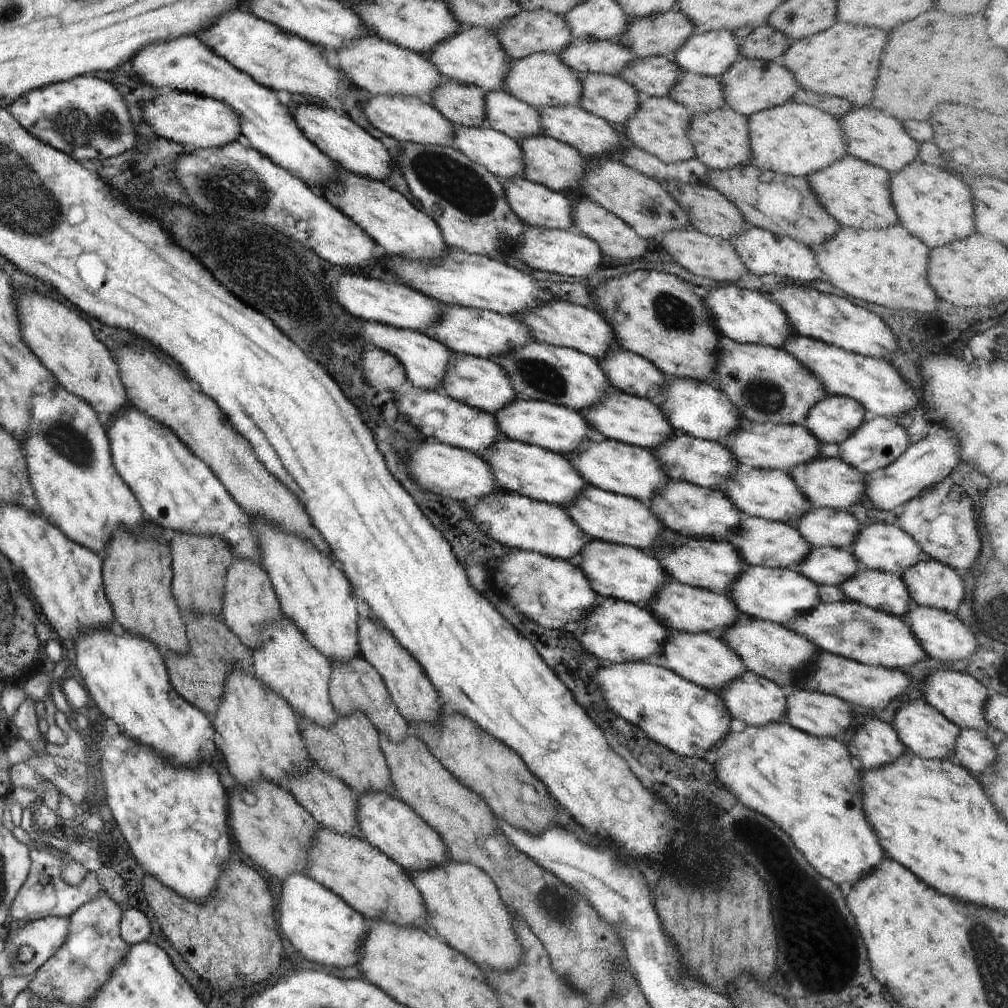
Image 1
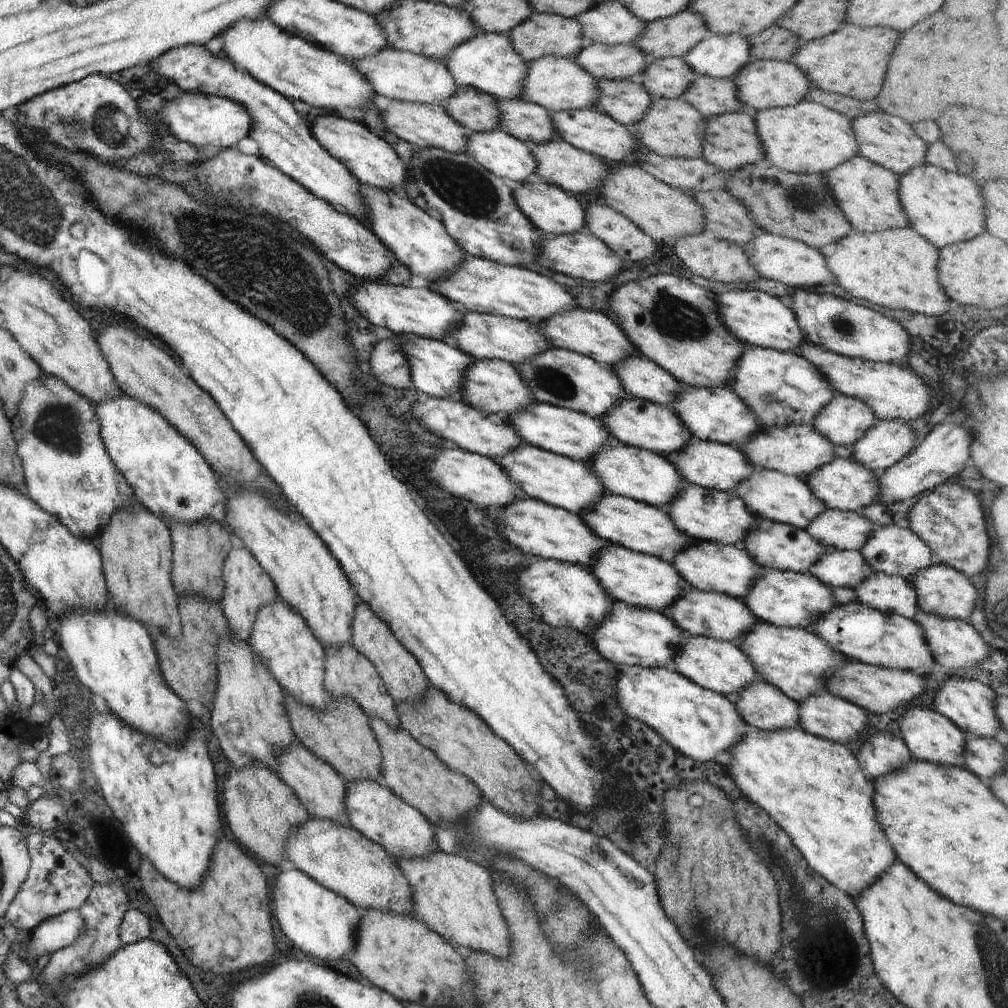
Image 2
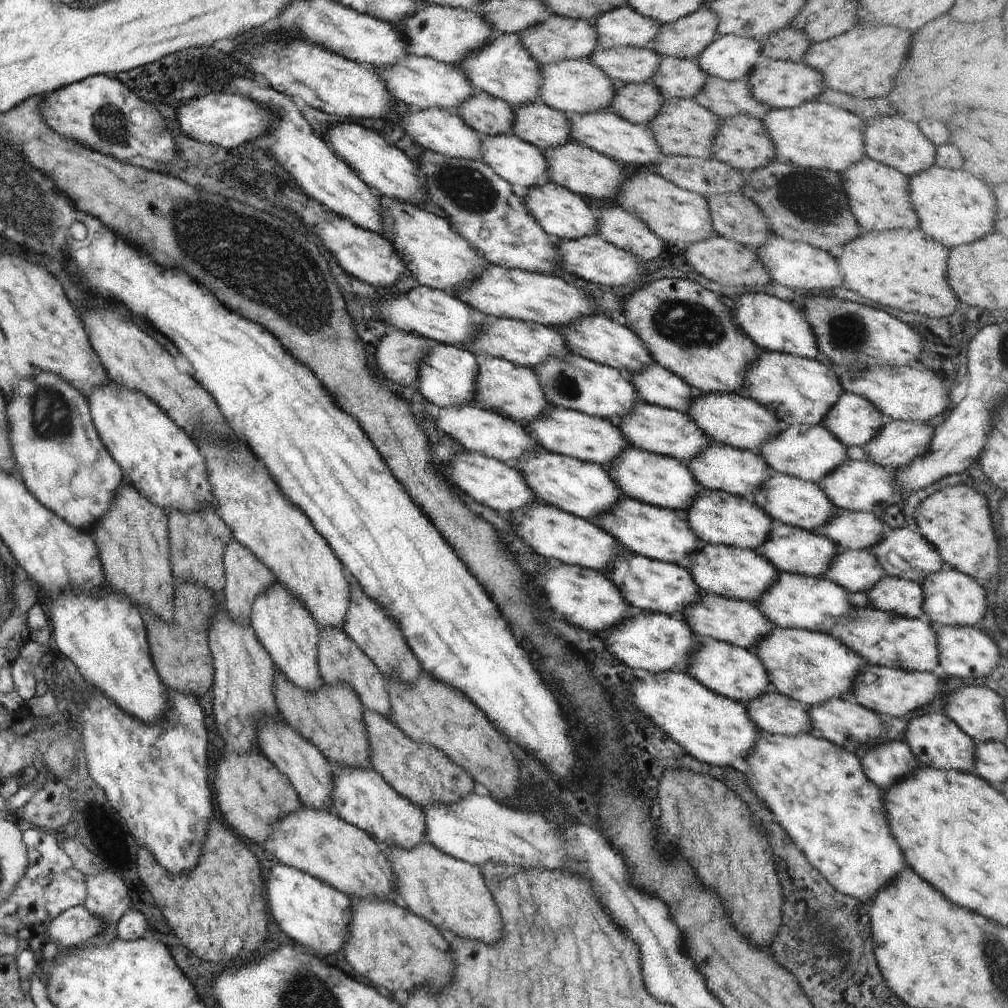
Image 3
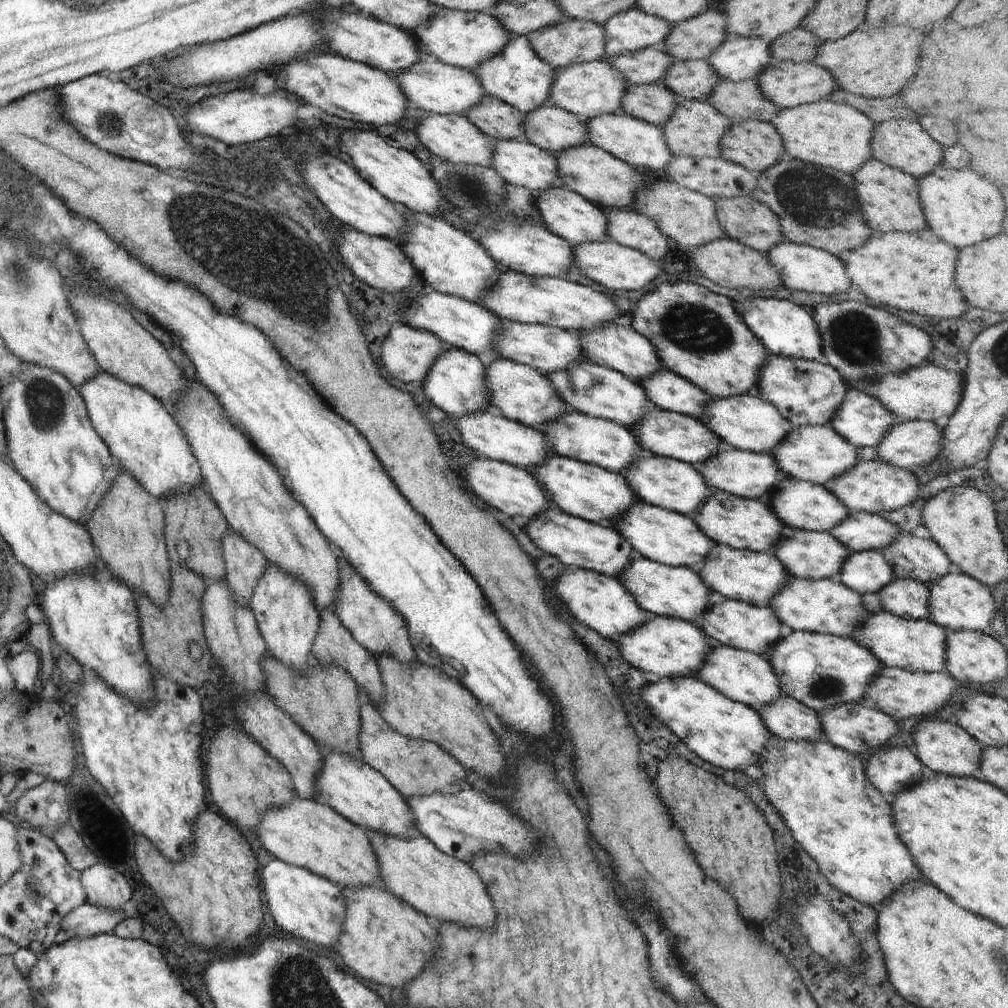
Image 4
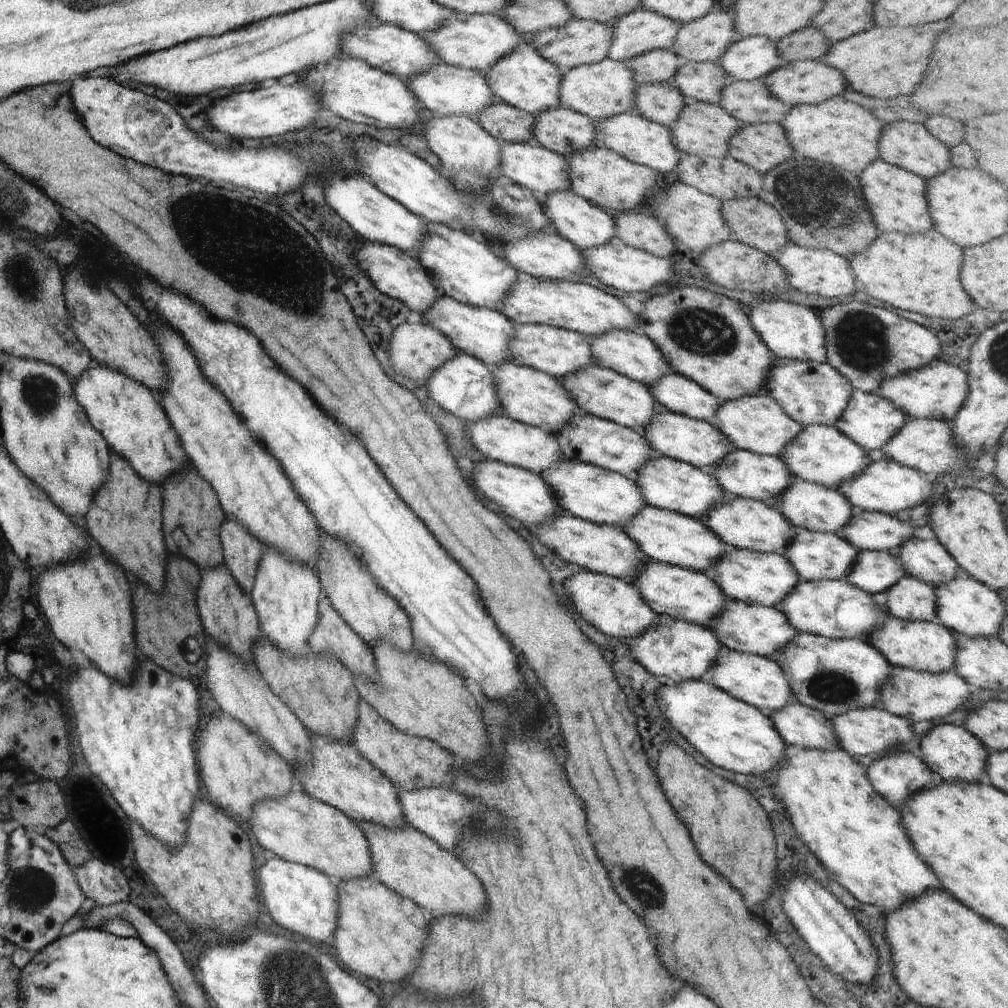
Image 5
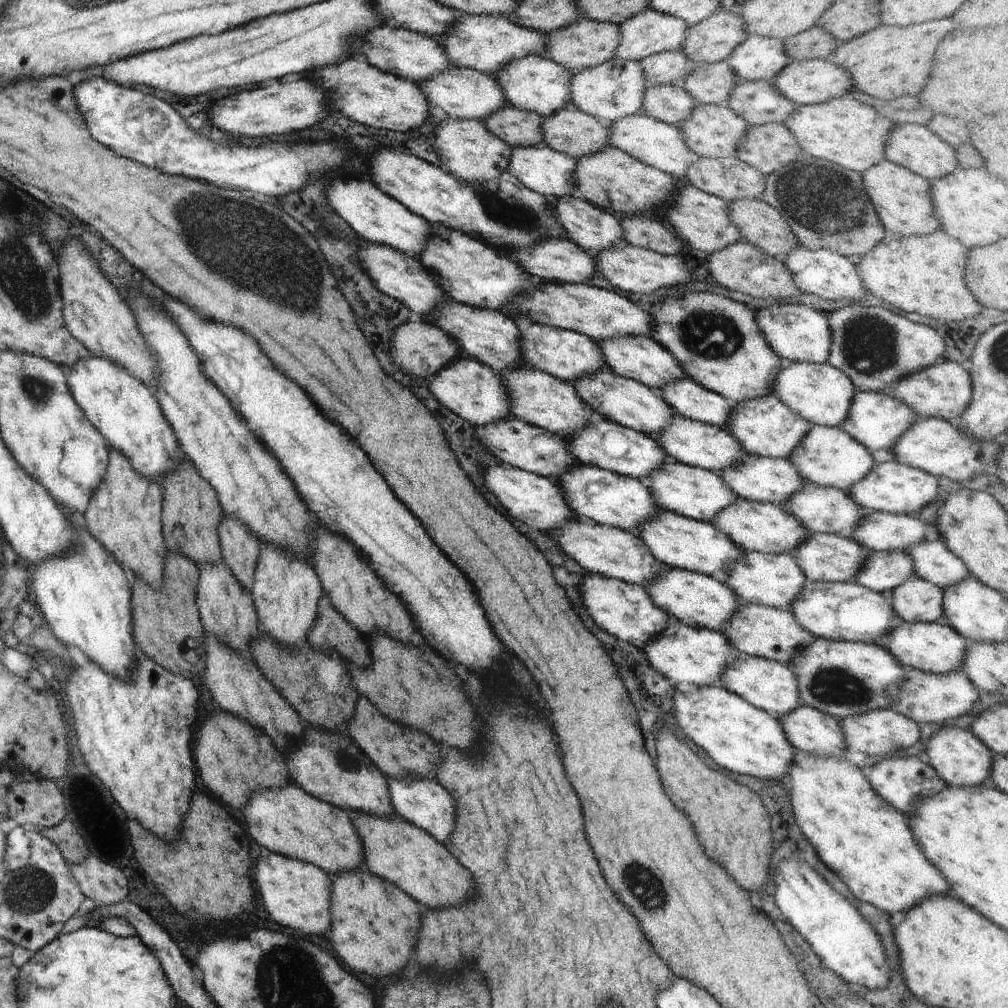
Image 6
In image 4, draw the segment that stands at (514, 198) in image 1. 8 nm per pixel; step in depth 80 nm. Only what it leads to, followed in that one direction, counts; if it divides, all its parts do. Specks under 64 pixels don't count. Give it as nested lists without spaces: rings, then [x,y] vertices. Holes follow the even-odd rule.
[[[556,185],[544,192],[540,192],[540,198],[536,199],[536,205],[538,211],[542,214],[542,221],[550,229],[549,232],[564,238],[572,248],[578,246],[578,244],[596,242],[596,240],[602,241],[607,238],[607,211],[602,210],[562,185]]]

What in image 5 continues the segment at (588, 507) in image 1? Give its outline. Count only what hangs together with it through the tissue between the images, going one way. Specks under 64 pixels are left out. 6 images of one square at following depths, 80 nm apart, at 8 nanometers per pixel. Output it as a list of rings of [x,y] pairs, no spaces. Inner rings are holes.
[[[644,505],[626,524],[624,532],[650,561],[710,574],[723,553],[722,540],[701,520],[652,505]]]

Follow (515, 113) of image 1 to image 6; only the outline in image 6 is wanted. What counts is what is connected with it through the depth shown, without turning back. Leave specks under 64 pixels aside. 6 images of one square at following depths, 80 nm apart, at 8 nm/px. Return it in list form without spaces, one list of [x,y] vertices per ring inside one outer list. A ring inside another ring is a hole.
[[[562,107],[558,112],[554,112],[553,115],[545,117],[541,131],[544,145],[552,150],[567,154],[575,160],[601,151],[608,142],[606,123],[581,110],[572,110],[572,108]]]

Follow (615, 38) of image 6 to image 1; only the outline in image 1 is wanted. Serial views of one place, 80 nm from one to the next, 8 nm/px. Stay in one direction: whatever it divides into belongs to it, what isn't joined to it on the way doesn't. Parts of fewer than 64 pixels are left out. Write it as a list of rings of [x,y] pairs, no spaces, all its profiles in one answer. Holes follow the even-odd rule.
[[[521,10],[512,16],[510,20],[506,20],[502,26],[498,26],[495,31],[498,42],[502,42],[504,52],[512,59],[522,59],[530,54],[538,54],[538,52],[548,52],[559,55],[562,50],[570,48],[570,42],[574,40],[566,20],[562,15],[556,15],[546,10],[526,11]]]

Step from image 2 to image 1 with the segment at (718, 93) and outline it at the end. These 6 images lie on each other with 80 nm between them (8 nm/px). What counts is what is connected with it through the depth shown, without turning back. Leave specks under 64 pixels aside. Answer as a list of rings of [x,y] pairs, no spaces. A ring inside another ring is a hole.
[[[685,71],[668,92],[668,97],[686,106],[693,115],[712,112],[726,105],[722,80]]]

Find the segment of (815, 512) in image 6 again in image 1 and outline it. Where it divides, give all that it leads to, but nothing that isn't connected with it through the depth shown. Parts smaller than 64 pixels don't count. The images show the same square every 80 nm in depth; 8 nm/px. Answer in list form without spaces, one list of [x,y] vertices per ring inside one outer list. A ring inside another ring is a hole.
[[[738,465],[730,478],[722,484],[721,490],[744,516],[759,517],[773,522],[790,524],[794,527],[808,510],[814,508],[810,504],[810,500],[798,490],[792,476],[782,470],[756,469]]]

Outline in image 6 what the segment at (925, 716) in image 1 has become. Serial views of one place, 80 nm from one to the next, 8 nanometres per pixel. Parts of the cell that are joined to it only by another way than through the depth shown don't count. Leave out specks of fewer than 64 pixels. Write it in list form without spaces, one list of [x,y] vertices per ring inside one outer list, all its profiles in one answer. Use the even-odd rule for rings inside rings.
[[[941,726],[937,733],[934,733],[927,740],[929,764],[943,778],[948,785],[959,787],[973,787],[984,784],[984,781],[991,776],[991,766],[995,754],[969,729],[955,726]]]

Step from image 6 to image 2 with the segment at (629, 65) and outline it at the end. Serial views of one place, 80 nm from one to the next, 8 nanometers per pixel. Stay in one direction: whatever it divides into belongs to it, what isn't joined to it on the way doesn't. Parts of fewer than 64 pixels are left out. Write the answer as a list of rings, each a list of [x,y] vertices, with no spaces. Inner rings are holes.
[[[544,58],[528,63],[526,82],[524,82],[525,100],[546,108],[548,112],[560,112],[566,110],[592,109],[596,106],[598,98],[598,79],[590,72],[586,72],[576,60],[572,58]]]

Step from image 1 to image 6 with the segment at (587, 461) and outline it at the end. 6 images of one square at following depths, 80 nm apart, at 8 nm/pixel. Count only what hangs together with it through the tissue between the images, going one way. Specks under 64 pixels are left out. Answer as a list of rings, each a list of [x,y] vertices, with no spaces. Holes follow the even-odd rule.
[[[666,455],[662,464],[644,481],[658,508],[710,524],[713,524],[717,512],[734,500],[733,492],[726,486],[720,473],[678,462],[670,455]]]

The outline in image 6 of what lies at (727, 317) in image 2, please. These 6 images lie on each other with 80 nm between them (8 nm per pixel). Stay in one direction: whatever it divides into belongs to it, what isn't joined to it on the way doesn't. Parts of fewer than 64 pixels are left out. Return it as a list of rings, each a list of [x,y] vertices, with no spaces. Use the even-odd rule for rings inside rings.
[[[779,302],[754,311],[755,321],[769,347],[786,363],[824,363],[829,355],[831,332],[826,313],[806,305]]]

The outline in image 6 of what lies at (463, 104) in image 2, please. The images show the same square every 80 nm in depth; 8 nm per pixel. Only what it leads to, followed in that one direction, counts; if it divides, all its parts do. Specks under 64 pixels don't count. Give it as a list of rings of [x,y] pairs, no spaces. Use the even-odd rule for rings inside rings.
[[[503,103],[484,121],[485,127],[502,142],[513,147],[536,147],[543,144],[541,131],[545,117]]]

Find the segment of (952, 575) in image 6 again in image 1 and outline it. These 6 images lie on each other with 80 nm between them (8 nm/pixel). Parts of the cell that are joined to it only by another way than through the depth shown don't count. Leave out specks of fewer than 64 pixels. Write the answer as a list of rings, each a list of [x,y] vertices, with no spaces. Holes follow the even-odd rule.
[[[869,524],[863,527],[854,538],[851,552],[858,558],[858,563],[866,569],[900,577],[904,574],[904,570],[912,568],[921,558],[926,558],[922,553],[922,548],[910,534],[906,534],[902,528],[888,524]]]

